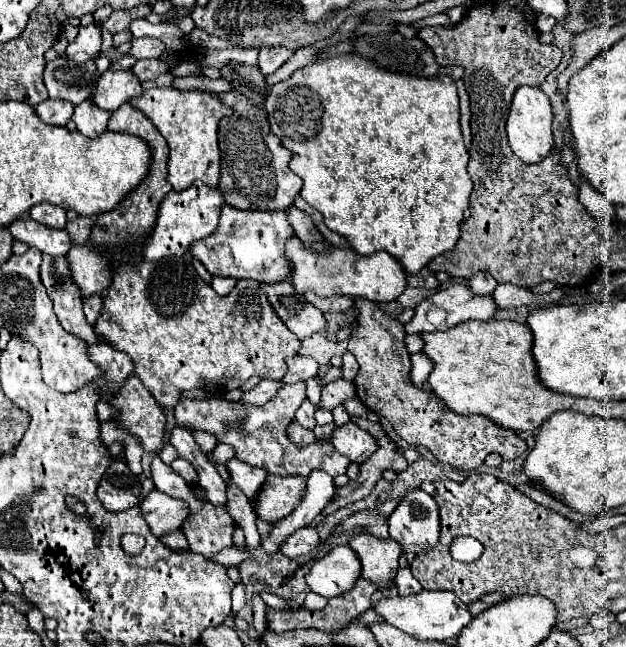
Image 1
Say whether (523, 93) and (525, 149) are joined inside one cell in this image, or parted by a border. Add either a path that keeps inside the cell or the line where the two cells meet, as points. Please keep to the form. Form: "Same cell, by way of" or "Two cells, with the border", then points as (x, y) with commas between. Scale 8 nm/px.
Same cell, by way of (532, 143)

